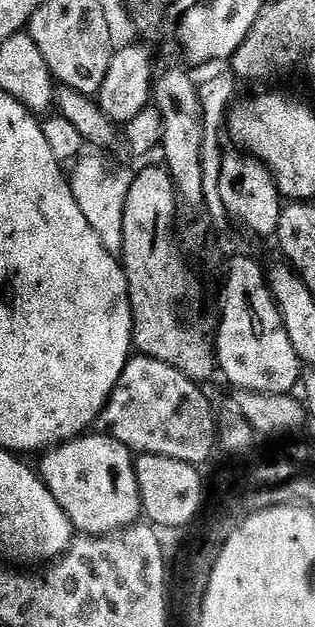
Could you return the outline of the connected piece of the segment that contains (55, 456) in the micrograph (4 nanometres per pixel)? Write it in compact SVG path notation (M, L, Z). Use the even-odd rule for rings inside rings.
M87 433L69 443L60 443L41 456L40 474L46 488L56 497L60 509L70 519L75 532L84 535L112 535L121 533L125 527L135 526L142 515L142 494L138 474L134 468L135 452L105 433Z

